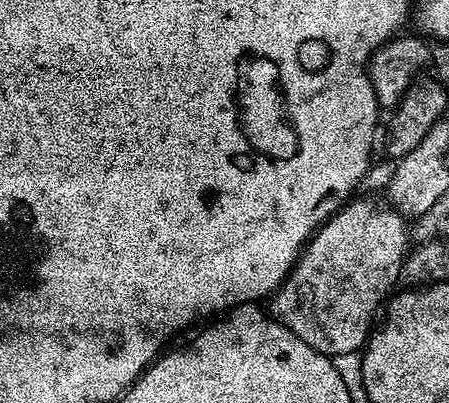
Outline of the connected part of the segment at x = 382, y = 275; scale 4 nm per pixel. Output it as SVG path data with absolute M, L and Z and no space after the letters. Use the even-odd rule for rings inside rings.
M358 198L344 205L334 217L316 229L310 241L303 246L299 260L291 268L291 274L269 298L270 316L277 323L289 327L297 339L309 343L313 351L324 353L326 357L359 353L366 346L375 308L379 304L380 308L388 300L389 294L396 288L394 285L399 281L403 259L409 252L409 225L403 222L406 221L404 214L398 209L383 205Z

